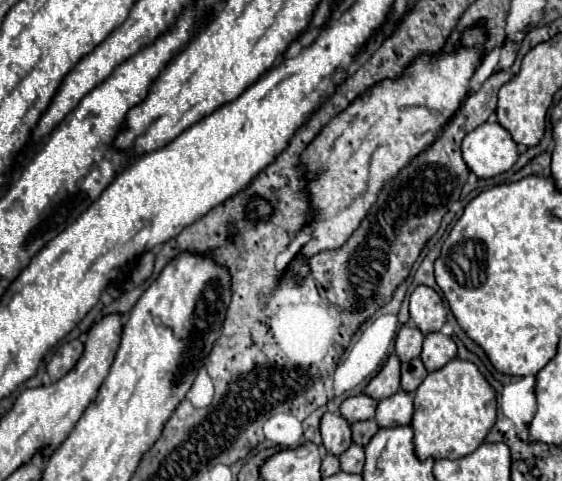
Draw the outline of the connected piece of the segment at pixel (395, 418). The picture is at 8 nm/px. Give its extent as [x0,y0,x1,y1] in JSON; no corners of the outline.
[376,390,414,428]

